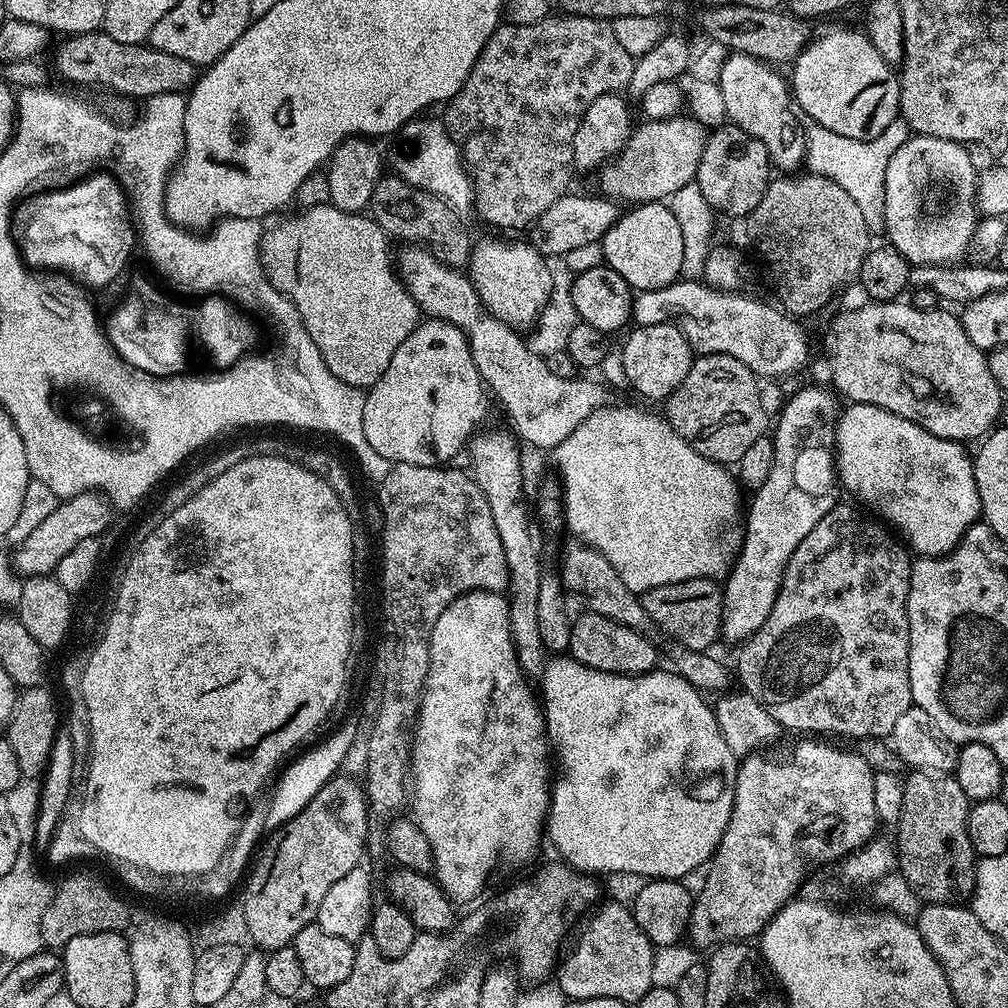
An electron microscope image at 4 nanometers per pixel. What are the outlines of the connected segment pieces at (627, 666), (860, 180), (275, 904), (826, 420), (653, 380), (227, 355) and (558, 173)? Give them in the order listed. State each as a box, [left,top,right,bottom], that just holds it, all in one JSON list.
[[568,610,658,676],[800,118,910,233],[242,774,370,950],[720,388,842,646],[619,324,694,402],[106,284,256,376],[442,14,636,228]]

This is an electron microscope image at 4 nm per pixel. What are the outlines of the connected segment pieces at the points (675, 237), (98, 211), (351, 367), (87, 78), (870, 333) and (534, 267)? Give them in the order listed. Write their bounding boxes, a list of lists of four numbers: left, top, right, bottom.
[[602,202,682,293],[12,170,134,288],[260,202,422,390],[56,30,198,102],[832,302,1002,442],[466,240,551,330]]

